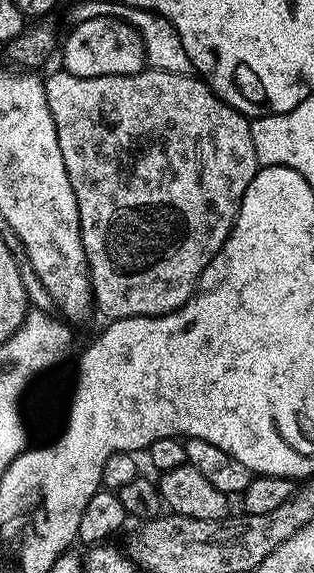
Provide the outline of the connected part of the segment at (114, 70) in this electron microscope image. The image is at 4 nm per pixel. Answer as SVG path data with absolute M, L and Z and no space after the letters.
M97 18L72 25L71 39L61 46L62 69L73 76L96 78L118 74L138 74L144 69L143 41L134 26L121 18Z

